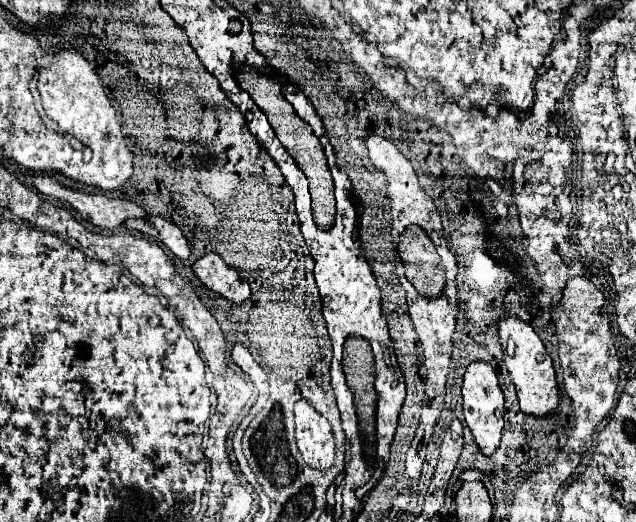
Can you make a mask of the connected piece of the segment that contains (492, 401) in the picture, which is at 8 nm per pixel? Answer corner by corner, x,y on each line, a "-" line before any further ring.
471,362
465,370
465,378
463,378
463,414
465,414
465,422
477,442
477,446
481,448
483,454
491,456
495,452
495,448
501,442
501,430
503,430
503,414
505,414
505,402
503,402
503,392
499,388
499,380
494,367
489,366
487,362

